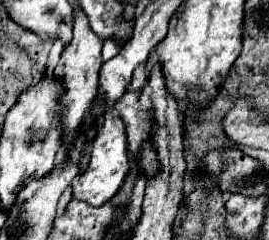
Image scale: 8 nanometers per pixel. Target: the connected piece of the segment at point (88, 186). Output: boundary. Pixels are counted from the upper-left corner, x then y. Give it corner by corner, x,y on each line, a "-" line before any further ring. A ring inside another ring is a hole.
109,107
103,115
102,126
98,129
91,146
88,169
72,185
74,197
80,201
86,201
92,207
100,207
106,201
110,201
120,191
120,187
122,187
122,183
130,171
128,153
126,153
126,125
124,125
122,117
114,118
112,116
112,110
113,107

